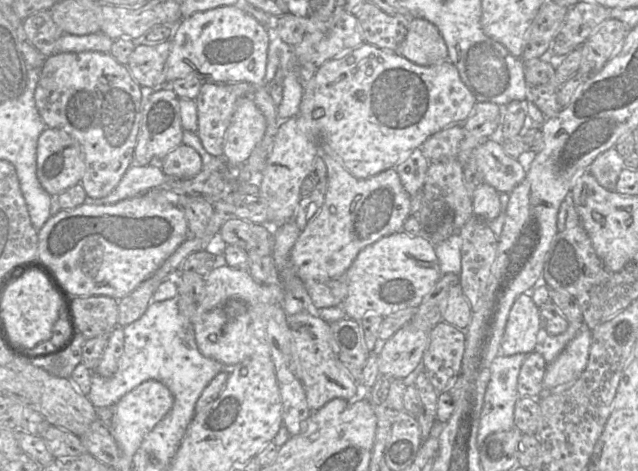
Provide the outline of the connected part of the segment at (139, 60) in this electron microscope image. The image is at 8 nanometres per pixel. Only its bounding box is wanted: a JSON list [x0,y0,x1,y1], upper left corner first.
[127,39,171,89]

